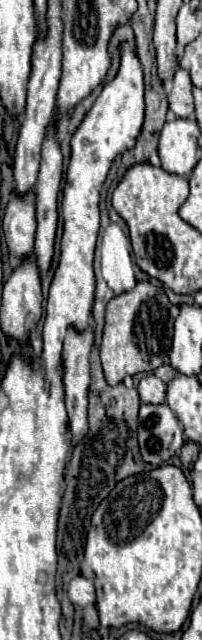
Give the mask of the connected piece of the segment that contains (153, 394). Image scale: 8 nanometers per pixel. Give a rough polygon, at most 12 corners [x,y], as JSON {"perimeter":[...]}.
{"perimeter":[[155,375],[139,381],[143,403],[165,403],[167,385]]}

